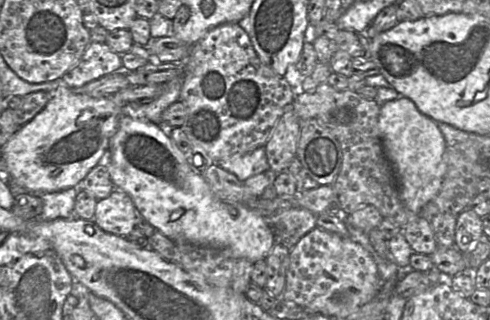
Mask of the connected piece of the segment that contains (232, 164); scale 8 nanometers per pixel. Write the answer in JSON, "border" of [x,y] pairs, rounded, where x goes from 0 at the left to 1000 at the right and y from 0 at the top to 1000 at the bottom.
{"border":[[[529,459],[496,484],[478,484],[453,497],[435,513],[443,513],[459,534],[478,544],[494,569],[500,569],[514,550],[549,534],[539,459]]]}

